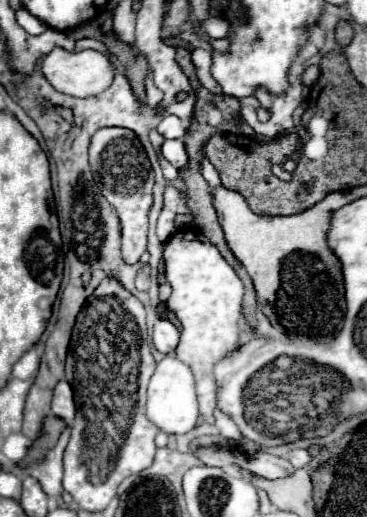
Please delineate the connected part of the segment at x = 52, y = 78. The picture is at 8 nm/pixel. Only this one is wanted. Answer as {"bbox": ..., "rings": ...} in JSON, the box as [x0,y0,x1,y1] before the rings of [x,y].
{"bbox":[41,49,113,97],"rings":[[[53,49],[45,59],[43,59],[43,65],[41,65],[41,71],[45,75],[45,79],[53,85],[53,89],[57,89],[59,93],[65,93],[65,95],[71,95],[71,97],[91,97],[91,95],[97,95],[101,93],[103,89],[107,89],[111,85],[111,79],[113,79],[113,69],[111,69],[111,63],[109,59],[99,53],[99,51],[65,51],[65,49]]]}

